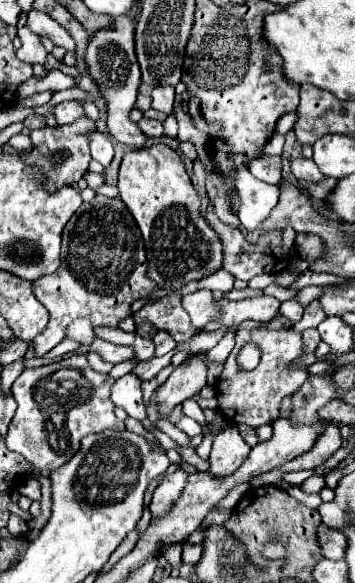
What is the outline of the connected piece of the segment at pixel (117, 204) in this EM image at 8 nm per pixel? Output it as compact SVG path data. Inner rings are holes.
M96 195L90 203L82 203L64 227L60 267L52 275L32 283L36 299L50 313L46 329L32 341L34 357L44 357L52 351L64 339L74 319L86 317L94 327L118 327L122 319L130 317L132 303L148 299L158 289L158 285L146 277L144 255L142 235L122 199Z

